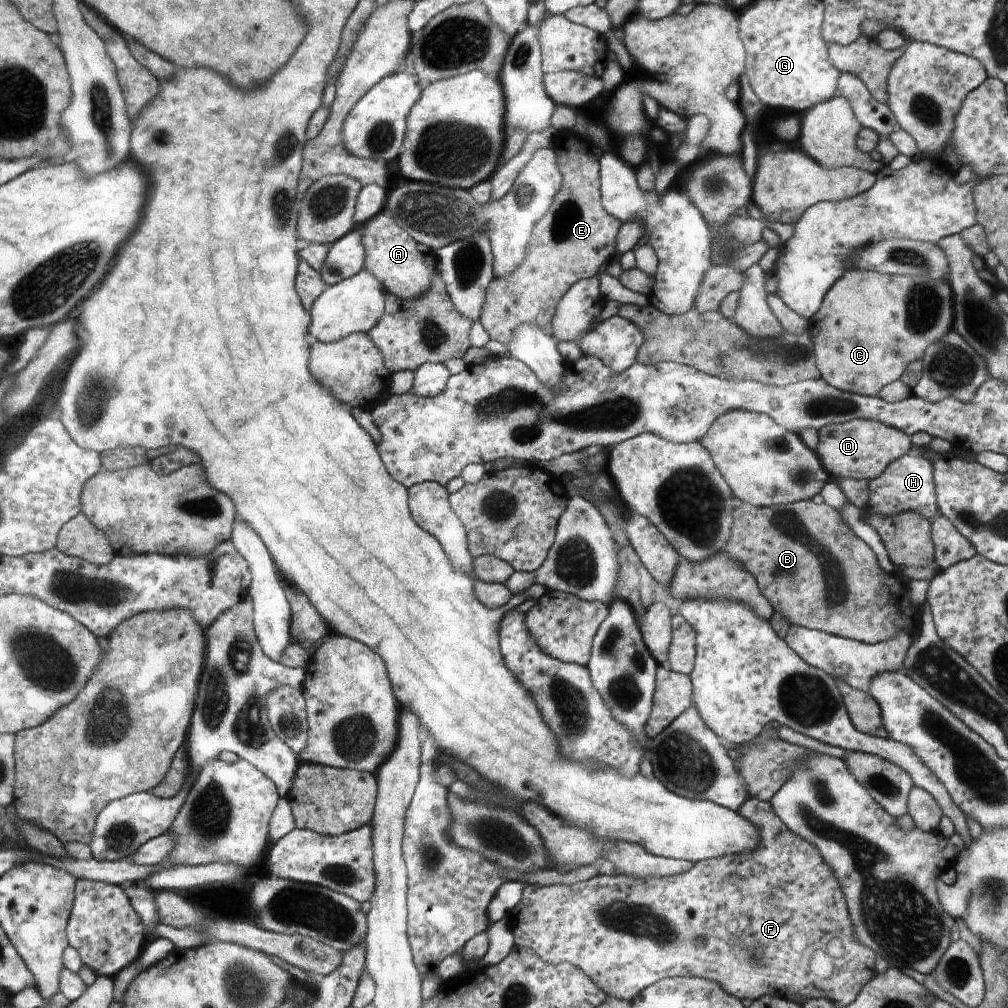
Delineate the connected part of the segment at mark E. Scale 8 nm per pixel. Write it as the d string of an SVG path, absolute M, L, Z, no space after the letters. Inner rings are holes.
M557 130L552 139L551 149L555 152L559 171L563 178L562 187L554 202L547 210L547 214L535 224L530 244L527 246L526 256L523 263L510 276L498 279L495 277L488 285L482 314L479 321L484 330L488 332L492 340L509 345L515 338L515 332L520 325L538 325L552 334L552 319L558 310L559 300L580 279L589 279L600 272L602 264L606 264L616 252L616 234L620 228L620 219L610 216L602 208L600 202L600 186L598 186L598 160L594 160L586 146L576 138L569 130Z

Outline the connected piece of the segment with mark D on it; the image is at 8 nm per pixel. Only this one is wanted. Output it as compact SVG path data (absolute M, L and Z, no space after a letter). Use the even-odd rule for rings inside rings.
M872 419L827 424L817 431L819 441L814 452L819 455L824 468L836 478L871 481L880 476L892 461L915 451L911 435Z

